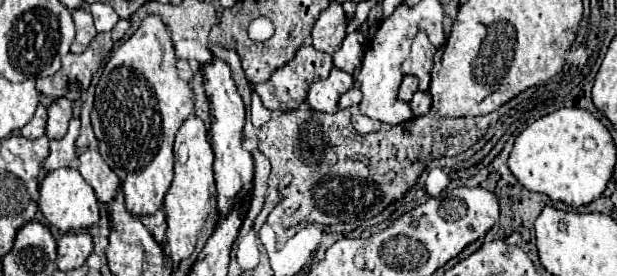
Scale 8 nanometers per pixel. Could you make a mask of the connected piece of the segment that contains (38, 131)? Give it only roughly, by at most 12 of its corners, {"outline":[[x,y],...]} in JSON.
{"outline":[[39,105],[33,119],[21,129],[27,139],[45,135],[47,107]]}

